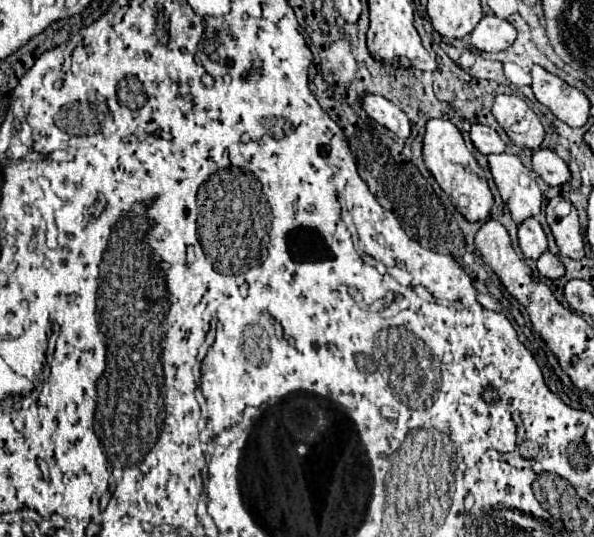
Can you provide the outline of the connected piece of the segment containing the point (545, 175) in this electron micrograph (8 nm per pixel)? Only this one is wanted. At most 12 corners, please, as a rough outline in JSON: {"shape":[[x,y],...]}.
{"shape":[[535,150],[533,170],[549,184],[571,180],[567,162],[553,150]]}

